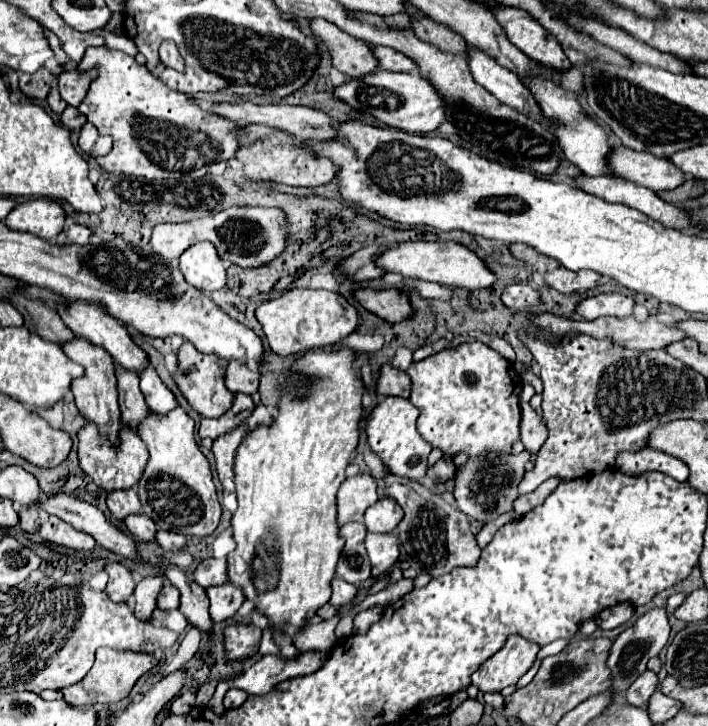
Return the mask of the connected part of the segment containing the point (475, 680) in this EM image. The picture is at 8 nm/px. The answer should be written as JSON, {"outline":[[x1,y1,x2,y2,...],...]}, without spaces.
{"outline":[[510,635,504,647,484,661,480,669,472,675,472,685,482,693,502,691,504,687,518,683,518,679,530,669,540,647,522,635]]}

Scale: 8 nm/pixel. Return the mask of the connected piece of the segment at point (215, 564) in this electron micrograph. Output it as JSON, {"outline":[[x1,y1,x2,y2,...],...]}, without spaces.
{"outline":[[204,559,196,571,194,571,194,581,200,587,212,587,212,585,224,585,228,581,226,577,226,559]]}

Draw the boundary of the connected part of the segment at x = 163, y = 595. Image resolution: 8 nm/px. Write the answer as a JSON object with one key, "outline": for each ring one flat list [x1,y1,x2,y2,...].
{"outline":[[164,585,158,595,158,607,164,611,170,611,170,609,176,609,178,605,180,605,178,589,174,589,172,585]]}

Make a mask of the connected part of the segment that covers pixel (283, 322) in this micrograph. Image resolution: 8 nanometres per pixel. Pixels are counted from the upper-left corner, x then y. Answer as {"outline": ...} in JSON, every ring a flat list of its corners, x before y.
{"outline":[[290,289,282,297,262,303,256,309,256,319,262,325,270,351,282,357,334,345,348,337,358,325,356,309,340,293,322,289]]}

